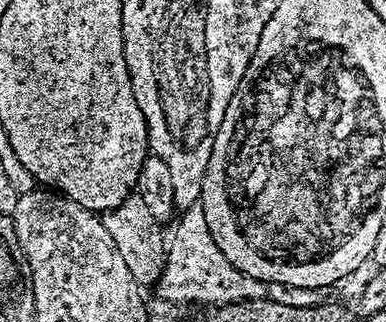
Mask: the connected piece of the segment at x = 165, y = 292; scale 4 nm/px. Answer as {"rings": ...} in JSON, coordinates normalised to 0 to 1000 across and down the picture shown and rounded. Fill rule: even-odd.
{"rings":[[[526,637],[495,643],[484,665],[456,714],[456,755],[448,764],[443,755],[433,780],[425,842],[399,891],[399,910],[435,938],[528,938],[526,944],[640,938],[645,925],[687,922],[687,879],[627,848],[614,826],[596,820],[596,807],[585,807],[544,720]]]}

